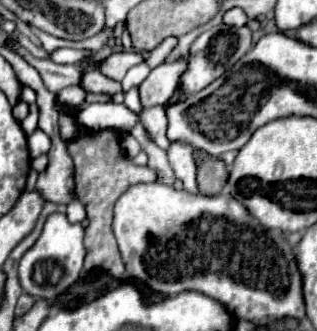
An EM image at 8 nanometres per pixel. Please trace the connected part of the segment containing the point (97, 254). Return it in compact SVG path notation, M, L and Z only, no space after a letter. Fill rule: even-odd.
M103 129L97 133L77 133L71 141L67 141L67 151L75 161L75 197L85 205L89 219L89 227L85 229L85 269L91 271L93 267L99 267L105 269L113 279L123 279L125 267L111 229L113 207L129 187L155 181L155 171L151 171L149 167L133 165L125 153L121 155L119 133L113 129Z

